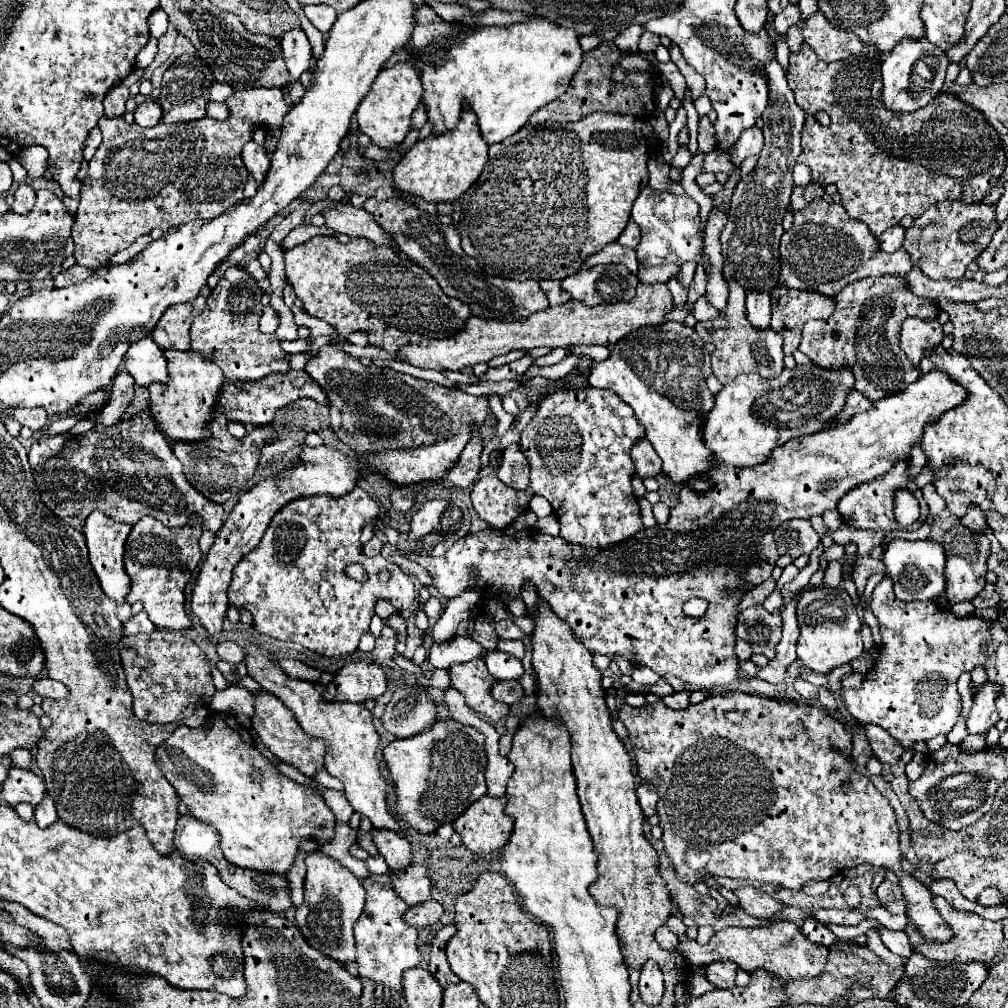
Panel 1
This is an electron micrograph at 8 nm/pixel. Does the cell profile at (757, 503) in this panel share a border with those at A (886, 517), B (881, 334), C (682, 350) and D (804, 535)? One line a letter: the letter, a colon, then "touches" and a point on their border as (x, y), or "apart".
A: touches (871, 480)
B: touches (900, 391)
C: touches (704, 478)
D: touches (795, 518)

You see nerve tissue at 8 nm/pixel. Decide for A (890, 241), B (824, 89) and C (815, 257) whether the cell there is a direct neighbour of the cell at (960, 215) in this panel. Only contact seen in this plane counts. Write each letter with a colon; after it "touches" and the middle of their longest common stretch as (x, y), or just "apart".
A: touches (904, 237)
B: touches (945, 200)
C: touches (908, 255)

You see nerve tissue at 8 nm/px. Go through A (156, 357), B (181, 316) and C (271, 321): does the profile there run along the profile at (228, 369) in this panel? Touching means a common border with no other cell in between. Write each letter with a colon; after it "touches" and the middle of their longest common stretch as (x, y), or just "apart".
A: apart
B: touches (192, 323)
C: touches (258, 325)

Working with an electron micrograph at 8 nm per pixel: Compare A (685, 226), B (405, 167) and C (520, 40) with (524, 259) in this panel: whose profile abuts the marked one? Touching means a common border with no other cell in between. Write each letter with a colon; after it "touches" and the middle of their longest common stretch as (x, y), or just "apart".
A: touches (634, 201)
B: touches (479, 174)
C: touches (508, 137)

